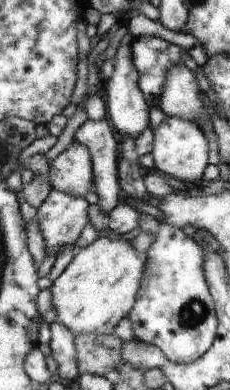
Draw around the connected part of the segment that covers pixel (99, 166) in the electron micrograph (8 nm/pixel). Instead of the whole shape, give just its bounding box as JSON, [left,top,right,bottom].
[74,118,120,212]

